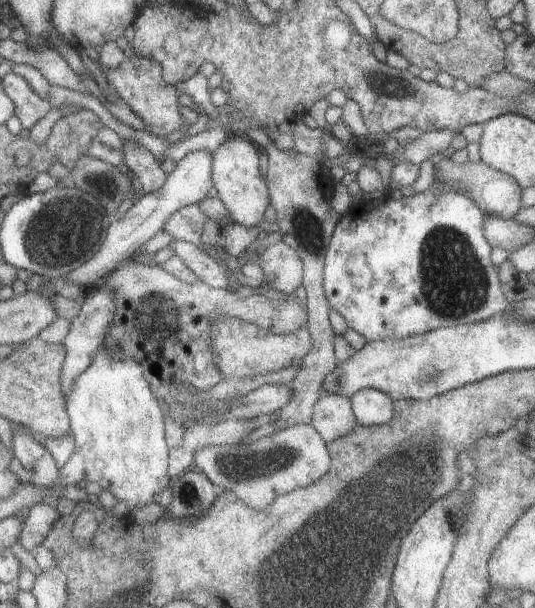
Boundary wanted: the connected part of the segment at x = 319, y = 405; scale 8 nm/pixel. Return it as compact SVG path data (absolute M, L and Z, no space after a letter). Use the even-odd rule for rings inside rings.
M318 390L317 400L313 403L310 425L324 442L333 442L345 436L355 425L348 398L338 394L327 394Z

